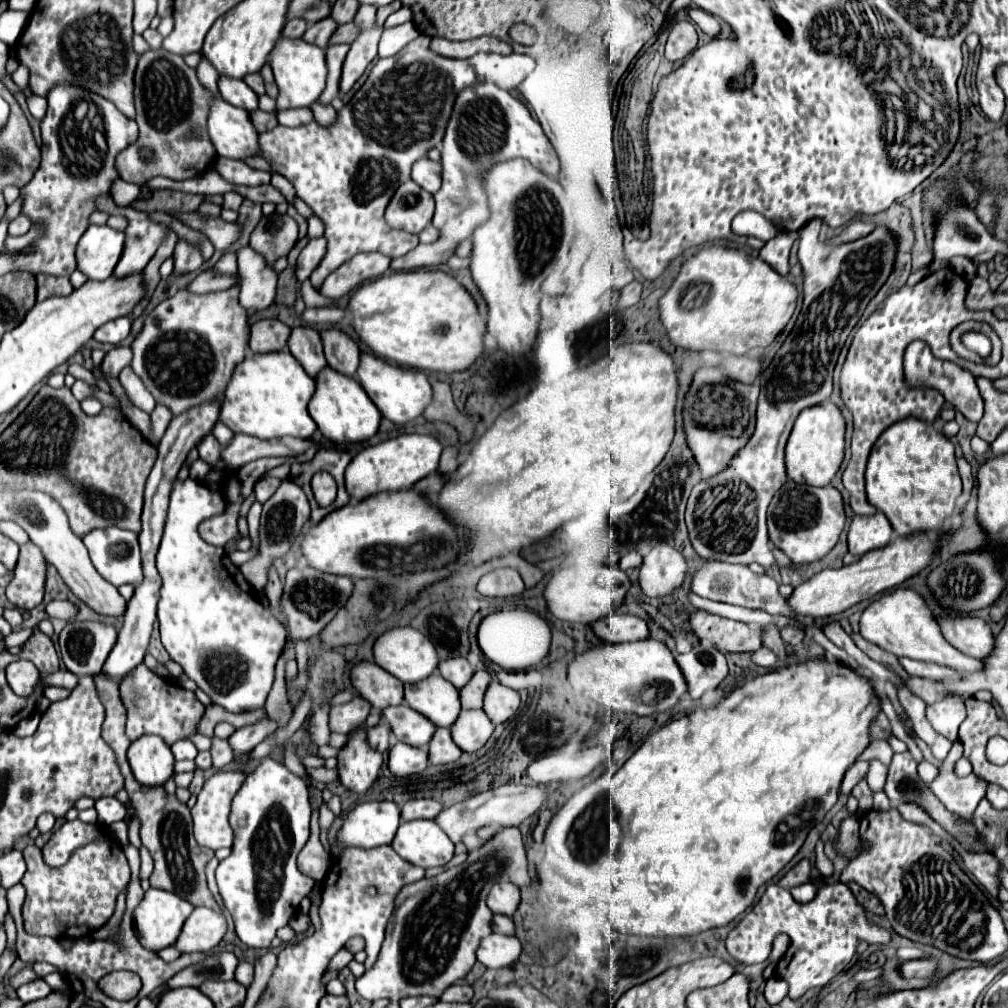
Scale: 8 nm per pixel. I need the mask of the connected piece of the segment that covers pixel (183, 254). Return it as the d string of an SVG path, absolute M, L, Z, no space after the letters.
M178 238L178 244L174 248L174 272L178 272L178 274L192 272L192 270L200 268L202 262L204 260L202 260L200 250L194 244Z

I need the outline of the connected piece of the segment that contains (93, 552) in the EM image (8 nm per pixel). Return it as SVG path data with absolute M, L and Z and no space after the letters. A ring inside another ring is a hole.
M98 528L88 532L82 538L84 546L90 552L92 564L98 570L98 574L108 580L114 586L122 586L122 584L132 584L138 586L142 576L142 564L140 564L140 548L138 548L138 536L130 530L122 530L122 528Z

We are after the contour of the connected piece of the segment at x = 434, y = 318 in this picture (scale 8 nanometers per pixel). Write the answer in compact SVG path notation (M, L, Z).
M410 270L394 272L378 280L364 282L352 292L350 310L354 314L352 326L358 336L370 346L370 350L404 368L430 370L430 372L464 372L468 370L484 352L484 332L486 320L478 314L478 306L470 292L450 274L442 270Z

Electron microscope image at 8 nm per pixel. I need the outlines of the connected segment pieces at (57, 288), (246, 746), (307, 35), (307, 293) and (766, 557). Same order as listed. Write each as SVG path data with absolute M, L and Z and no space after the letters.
M38 276L38 292L36 292L36 300L42 302L50 296L68 296L74 288L70 284L70 280L64 278L56 278L56 276Z
M266 716L264 720L258 720L258 722L252 724L252 726L238 728L238 730L228 738L228 742L230 742L234 754L244 754L244 752L254 750L254 746L260 744L266 736L270 736L276 728L278 728L278 722L272 720L270 716Z
M324 18L316 24L312 24L306 32L304 32L304 40L310 44L316 44L318 48L326 48L330 42L330 36L334 34L334 30L338 28L338 24L332 18Z
M306 280L306 282L302 284L302 298L304 298L304 302L306 302L308 308L326 308L326 306L334 306L334 300L330 300L330 298L322 296L320 292L316 292L316 290L312 288L312 284L310 284L310 280Z
M815 218L808 222L798 232L798 260L804 270L804 302L800 316L796 320L794 330L784 340L782 348L770 362L770 366L762 372L760 378L760 404L756 412L756 430L748 444L738 450L738 454L732 458L730 466L722 470L720 474L702 480L692 488L692 494L688 498L686 506L686 526L690 532L690 542L700 558L706 560L722 560L730 564L750 564L758 562L762 566L774 564L774 556L768 542L768 530L766 530L766 508L774 496L774 492L788 480L786 468L784 468L784 444L792 430L792 424L800 410L806 406L816 406L830 398L832 392L832 372L838 360L838 354L852 332L852 328L858 324L862 312L866 310L868 302L876 296L876 292L882 288L882 284L888 280L888 276L894 270L896 260L896 246L892 232L888 228L876 228L864 238L844 242L844 244L824 244L820 242L819 233L822 220Z

